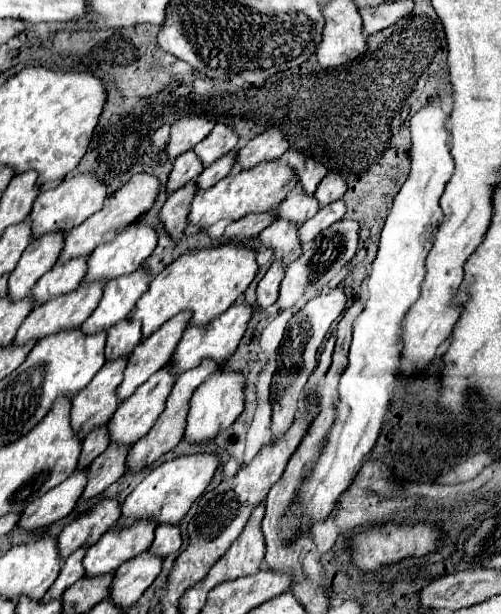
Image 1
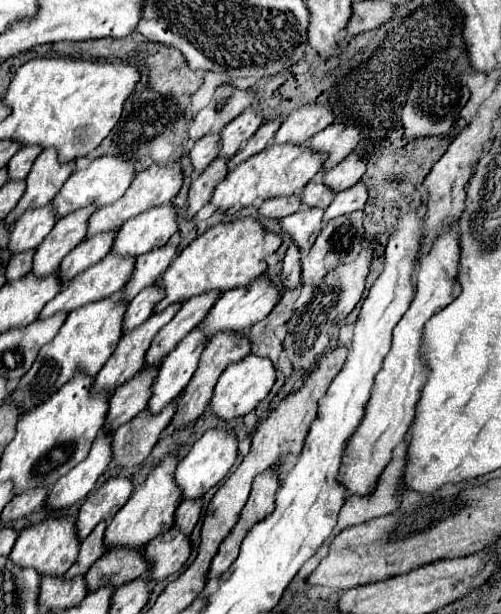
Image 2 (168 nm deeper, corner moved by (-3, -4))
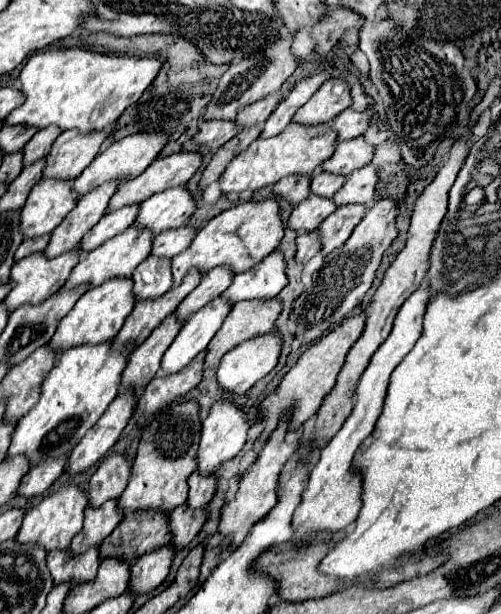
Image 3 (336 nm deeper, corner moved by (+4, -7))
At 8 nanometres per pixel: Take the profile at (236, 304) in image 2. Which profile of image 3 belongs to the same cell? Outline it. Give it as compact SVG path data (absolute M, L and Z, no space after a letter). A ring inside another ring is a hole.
M279 250L263 258L255 268L235 274L233 284L223 292L223 296L237 304L239 300L253 300L253 298L273 298L287 286L285 274L285 260Z

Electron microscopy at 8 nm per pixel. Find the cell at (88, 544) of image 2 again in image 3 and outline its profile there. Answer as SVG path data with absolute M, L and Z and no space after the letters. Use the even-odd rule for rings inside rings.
M117 500L105 502L99 508L87 506L81 534L75 536L75 540L71 540L71 552L83 554L89 546L97 546L99 542L103 542L121 522L121 518L123 518L123 510L117 508Z

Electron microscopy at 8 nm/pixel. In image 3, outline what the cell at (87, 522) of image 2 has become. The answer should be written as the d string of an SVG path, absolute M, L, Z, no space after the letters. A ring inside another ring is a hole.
M113 452L99 462L99 468L89 480L89 504L101 506L107 500L117 500L129 482L129 462L125 454Z

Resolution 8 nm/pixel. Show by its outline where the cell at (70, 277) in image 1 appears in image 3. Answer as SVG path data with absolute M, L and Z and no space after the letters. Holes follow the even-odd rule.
M131 204L131 206L123 206L121 210L113 210L113 212L107 212L97 224L93 230L89 230L79 248L83 252L91 252L95 250L97 246L101 246L105 240L113 238L115 234L127 230L131 226L131 222L135 222L135 214L139 210L139 204Z

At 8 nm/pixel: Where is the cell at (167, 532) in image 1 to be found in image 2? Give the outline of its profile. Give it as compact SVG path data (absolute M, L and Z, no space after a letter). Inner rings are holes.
M202 499L196 501L184 501L176 513L174 513L174 527L178 527L186 537L192 533L198 515L200 515L200 507L202 507Z

